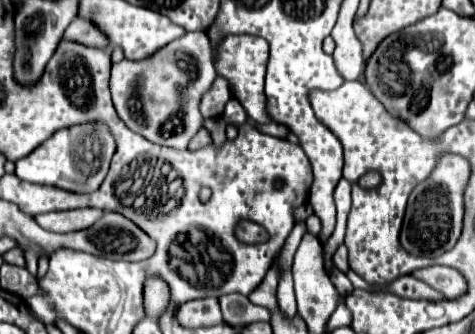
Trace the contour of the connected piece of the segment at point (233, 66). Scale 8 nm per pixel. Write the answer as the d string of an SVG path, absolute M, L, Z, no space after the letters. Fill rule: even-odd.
M227 35L225 39L221 39L221 43L217 43L217 49L215 49L217 73L229 81L235 99L245 107L253 123L271 123L267 109L265 109L265 93L263 93L267 59L269 59L267 41L261 37L253 37L253 35L235 35L235 37Z

